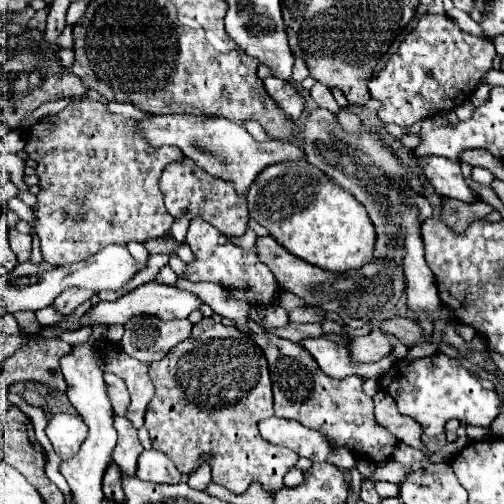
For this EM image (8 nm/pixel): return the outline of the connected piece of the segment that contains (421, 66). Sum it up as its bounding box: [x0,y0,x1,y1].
[368,15,496,127]

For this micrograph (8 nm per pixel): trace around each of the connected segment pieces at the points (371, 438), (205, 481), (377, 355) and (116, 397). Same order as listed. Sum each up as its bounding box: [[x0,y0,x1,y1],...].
[[252,333,398,463],[188,463,212,491],[346,331,394,363],[104,373,128,415]]

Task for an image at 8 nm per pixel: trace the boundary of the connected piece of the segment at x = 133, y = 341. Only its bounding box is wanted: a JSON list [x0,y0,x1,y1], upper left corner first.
[122,317,192,363]

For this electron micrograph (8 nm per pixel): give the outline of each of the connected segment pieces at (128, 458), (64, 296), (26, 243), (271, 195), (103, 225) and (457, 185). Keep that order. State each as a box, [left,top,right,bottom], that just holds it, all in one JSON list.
[[112,417,144,477],[52,289,94,315],[10,229,32,263],[246,159,376,273],[24,99,184,265],[416,157,478,203]]

